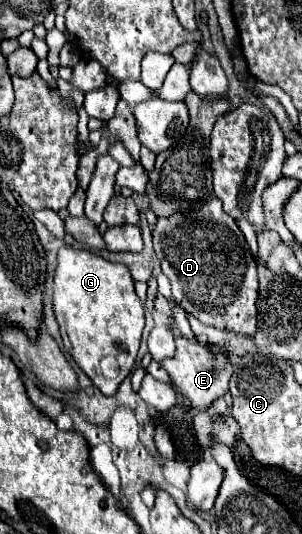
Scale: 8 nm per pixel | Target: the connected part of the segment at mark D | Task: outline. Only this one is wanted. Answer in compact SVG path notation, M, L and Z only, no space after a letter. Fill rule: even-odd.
M209 196L189 214L157 218L153 246L163 274L171 282L175 302L207 326L229 328L241 334L255 334L257 328L257 262L235 224L223 212L221 200Z

